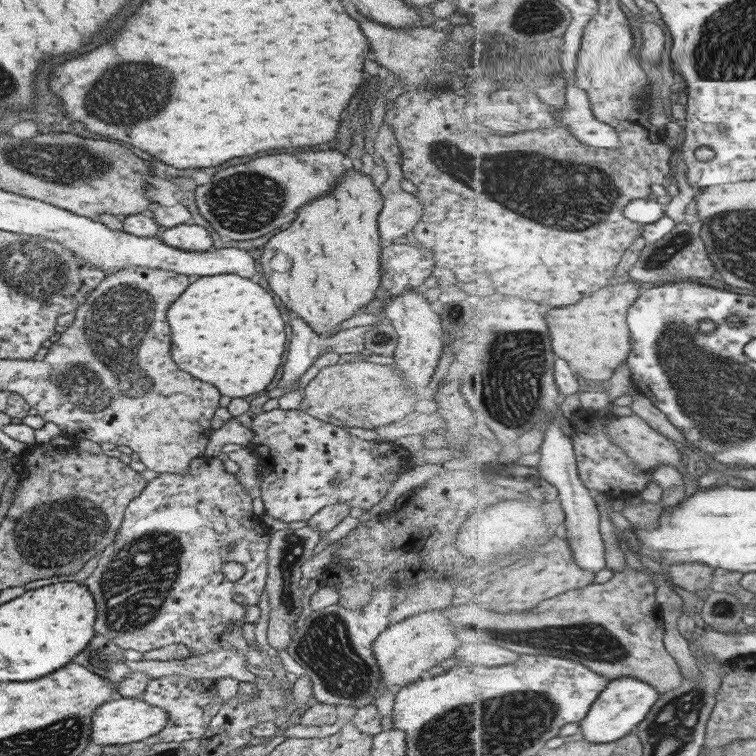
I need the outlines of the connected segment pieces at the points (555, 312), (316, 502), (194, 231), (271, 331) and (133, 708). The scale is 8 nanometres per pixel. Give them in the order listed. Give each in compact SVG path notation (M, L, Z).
M633 280L613 282L571 306L551 308L547 312L547 322L559 358L567 360L571 369L587 382L606 385L632 352L628 312L641 294L639 283Z
M278 407L267 412L256 412L249 429L252 434L249 447L257 458L258 465L264 468L258 483L260 500L264 506L263 514L281 522L306 521L324 506L335 503L368 510L390 491L399 476L414 466L410 461L410 451L401 441L376 443L352 438L341 427L321 422L299 409L283 410Z
M192 222L167 228L159 240L165 246L171 246L175 250L185 250L185 252L211 252L214 249L207 230Z
M215 274L198 277L173 301L166 310L167 324L171 328L171 358L179 370L209 382L217 392L229 398L243 398L249 394L258 395L270 388L277 378L277 366L281 362L285 346L285 330L281 314L271 298L259 283L251 282L236 274Z
M136 697L108 700L93 710L89 739L91 739L91 743L100 747L144 742L149 736L159 734L165 728L167 720L169 720L167 719L167 713L163 709L145 705L143 701Z

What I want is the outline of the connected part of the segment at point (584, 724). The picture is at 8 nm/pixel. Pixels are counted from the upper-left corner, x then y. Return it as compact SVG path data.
M624 676L610 681L608 688L600 694L588 713L588 717L580 723L584 739L591 743L606 744L615 743L631 735L652 713L652 708L656 706L660 695L652 684L643 682L639 678Z

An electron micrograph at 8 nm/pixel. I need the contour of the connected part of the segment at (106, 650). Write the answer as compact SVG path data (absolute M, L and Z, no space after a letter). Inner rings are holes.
M100 634L93 635L88 645L73 656L72 661L113 683L118 683L130 672L122 657L122 649Z

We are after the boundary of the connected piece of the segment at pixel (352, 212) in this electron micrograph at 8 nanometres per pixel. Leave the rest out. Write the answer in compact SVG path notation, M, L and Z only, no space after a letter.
M353 170L340 178L337 186L328 193L297 208L297 216L289 224L289 228L269 238L255 255L259 260L262 276L267 278L265 282L269 284L273 294L283 302L285 308L299 314L301 320L305 320L318 335L326 335L325 332L328 334L331 328L345 318L358 314L359 308L363 308L371 298L375 299L380 282L379 254L384 244L379 239L376 226L377 213L382 207L378 187L373 184L368 173Z

